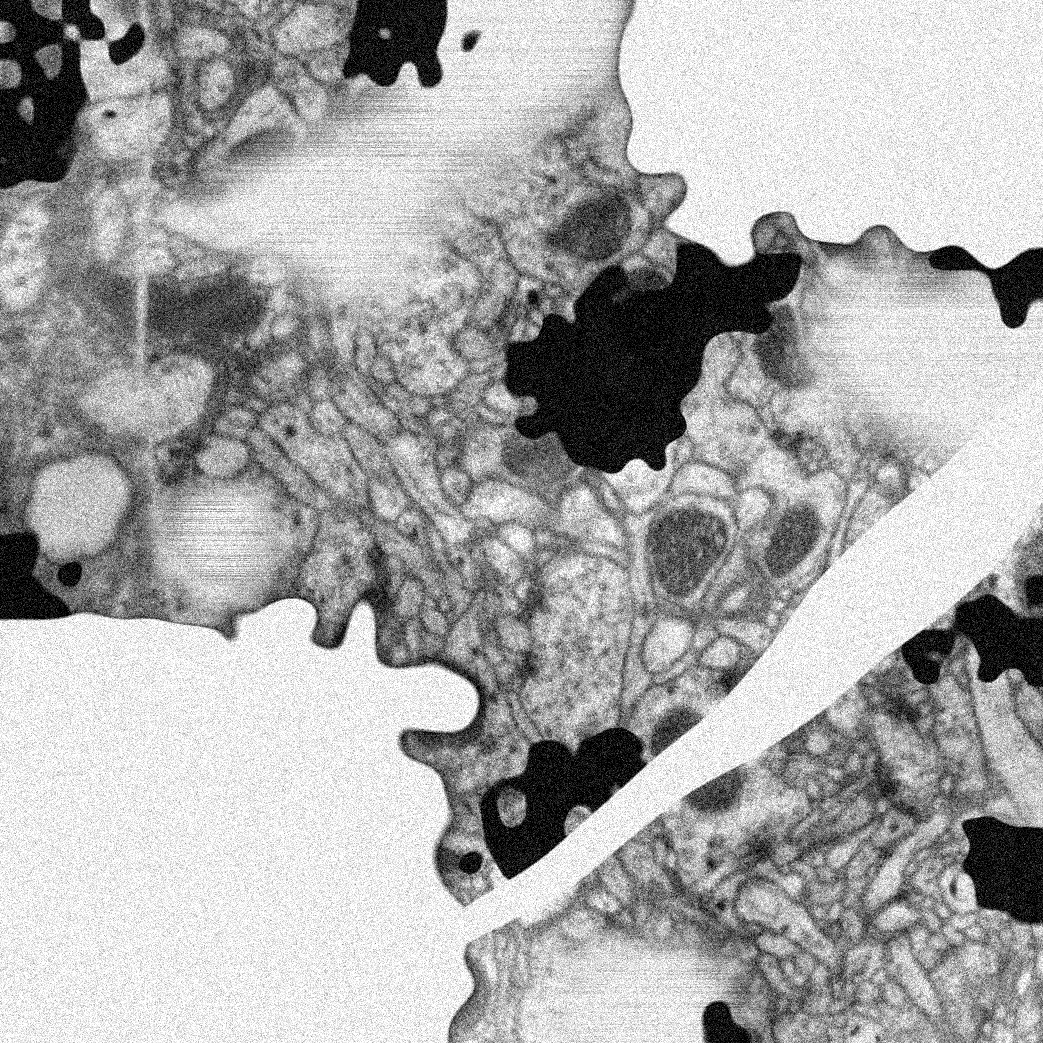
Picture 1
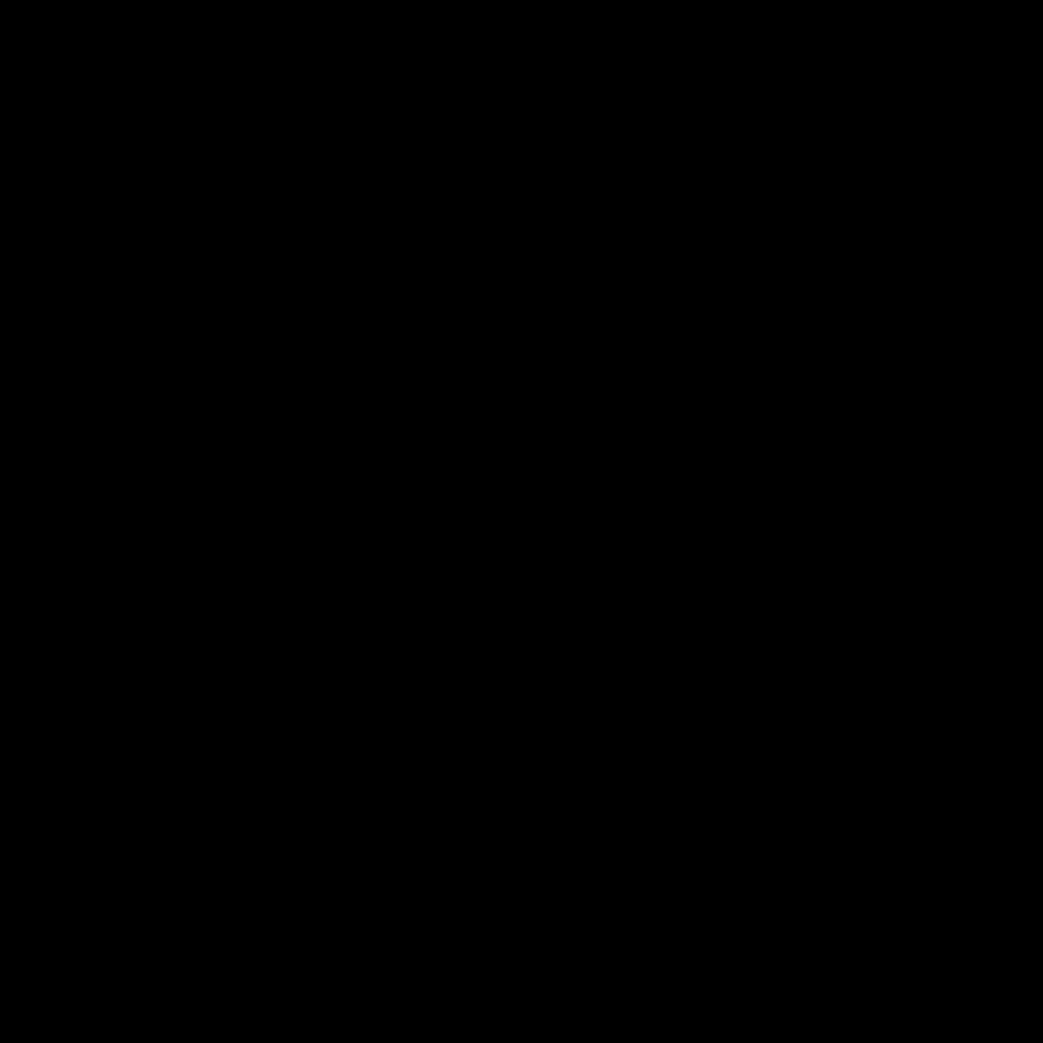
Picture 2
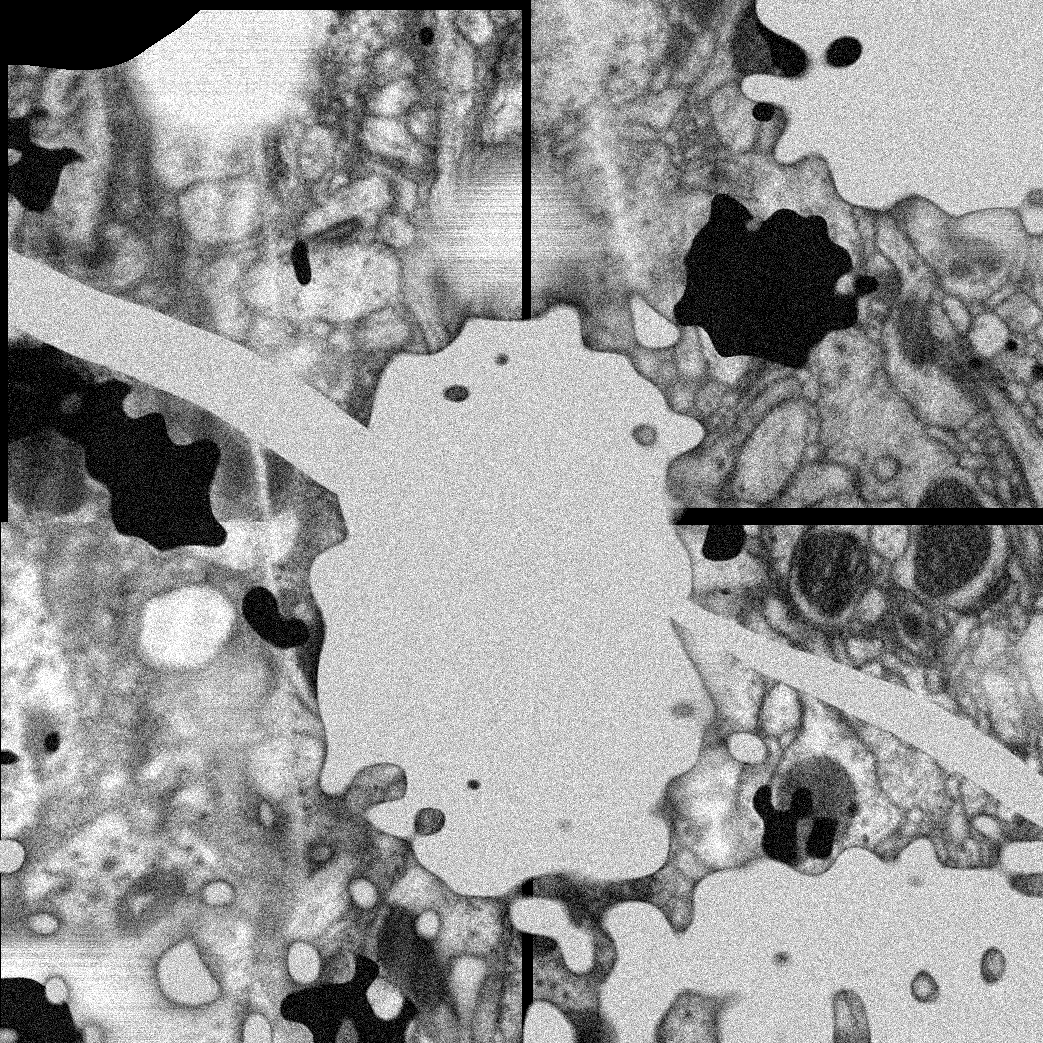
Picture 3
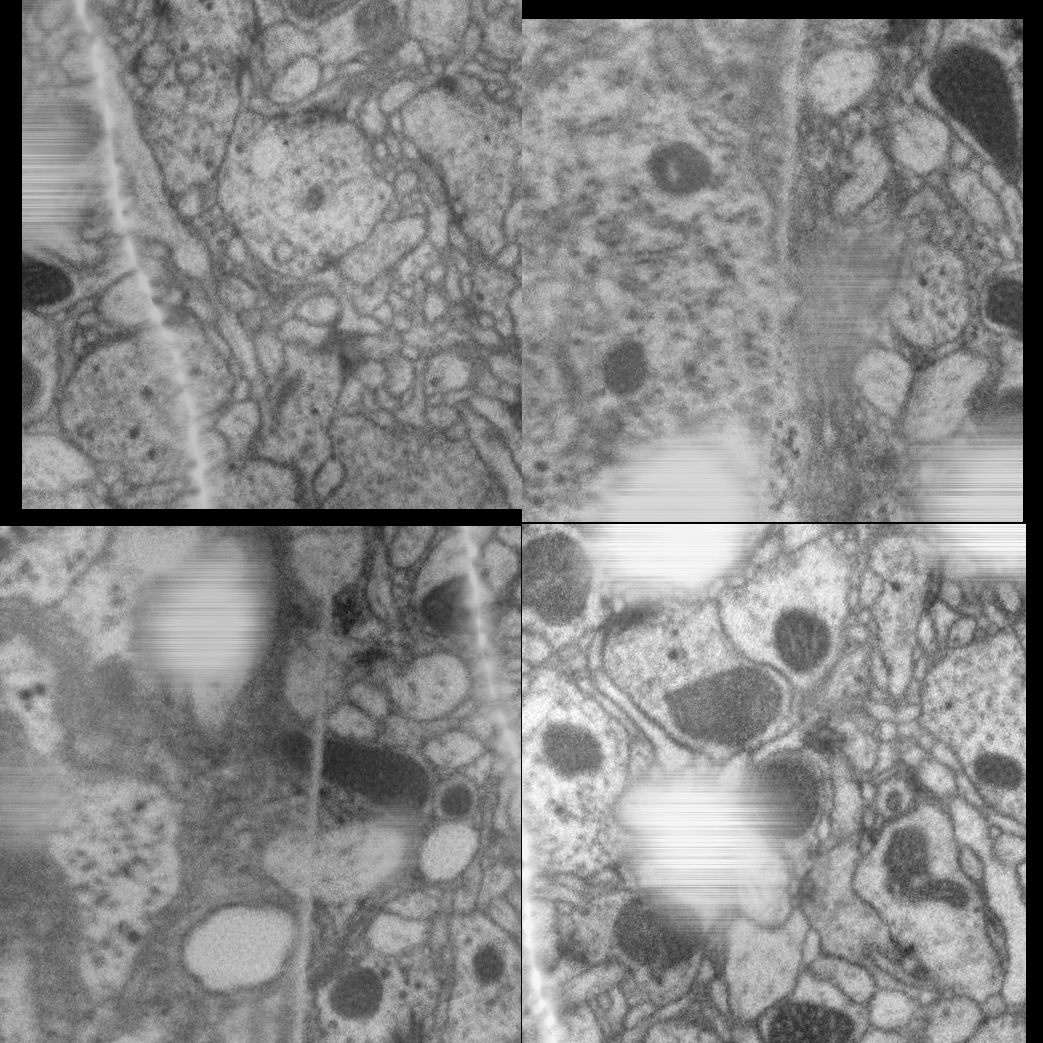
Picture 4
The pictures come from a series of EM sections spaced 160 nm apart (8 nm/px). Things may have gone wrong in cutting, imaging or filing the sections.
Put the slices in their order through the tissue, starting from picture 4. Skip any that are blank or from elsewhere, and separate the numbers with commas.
4, 1, 3

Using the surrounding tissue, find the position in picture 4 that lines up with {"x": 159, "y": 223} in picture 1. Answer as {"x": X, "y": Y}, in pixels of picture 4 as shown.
{"x": 337, "y": 682}

